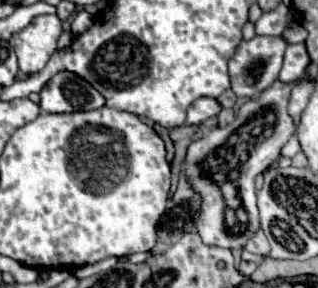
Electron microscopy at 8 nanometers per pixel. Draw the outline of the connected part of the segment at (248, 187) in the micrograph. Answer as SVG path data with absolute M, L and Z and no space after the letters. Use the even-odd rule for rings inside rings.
M275 82L271 88L263 90L259 98L247 100L235 120L227 128L207 130L199 140L195 140L185 156L183 172L189 186L201 196L201 212L197 216L197 230L203 244L221 246L221 248L239 248L255 234L259 228L259 212L257 212L257 198L255 198L255 178L265 168L279 160L279 152L283 144L295 132L295 124L291 116L287 116L287 100L293 84ZM231 182L237 188L243 208L249 214L249 224L241 236L231 236L225 232L225 202L221 194L221 184Z

